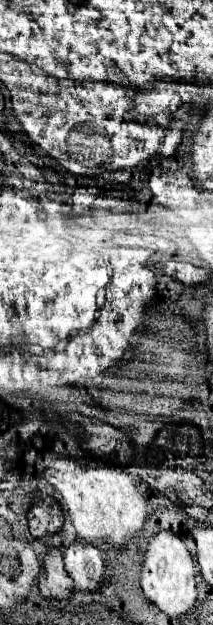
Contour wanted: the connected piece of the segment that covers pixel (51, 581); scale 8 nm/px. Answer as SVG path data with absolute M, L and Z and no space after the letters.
M49 548L49 554L45 556L39 590L41 596L47 600L67 600L73 594L73 580L65 572L63 556L57 548Z

